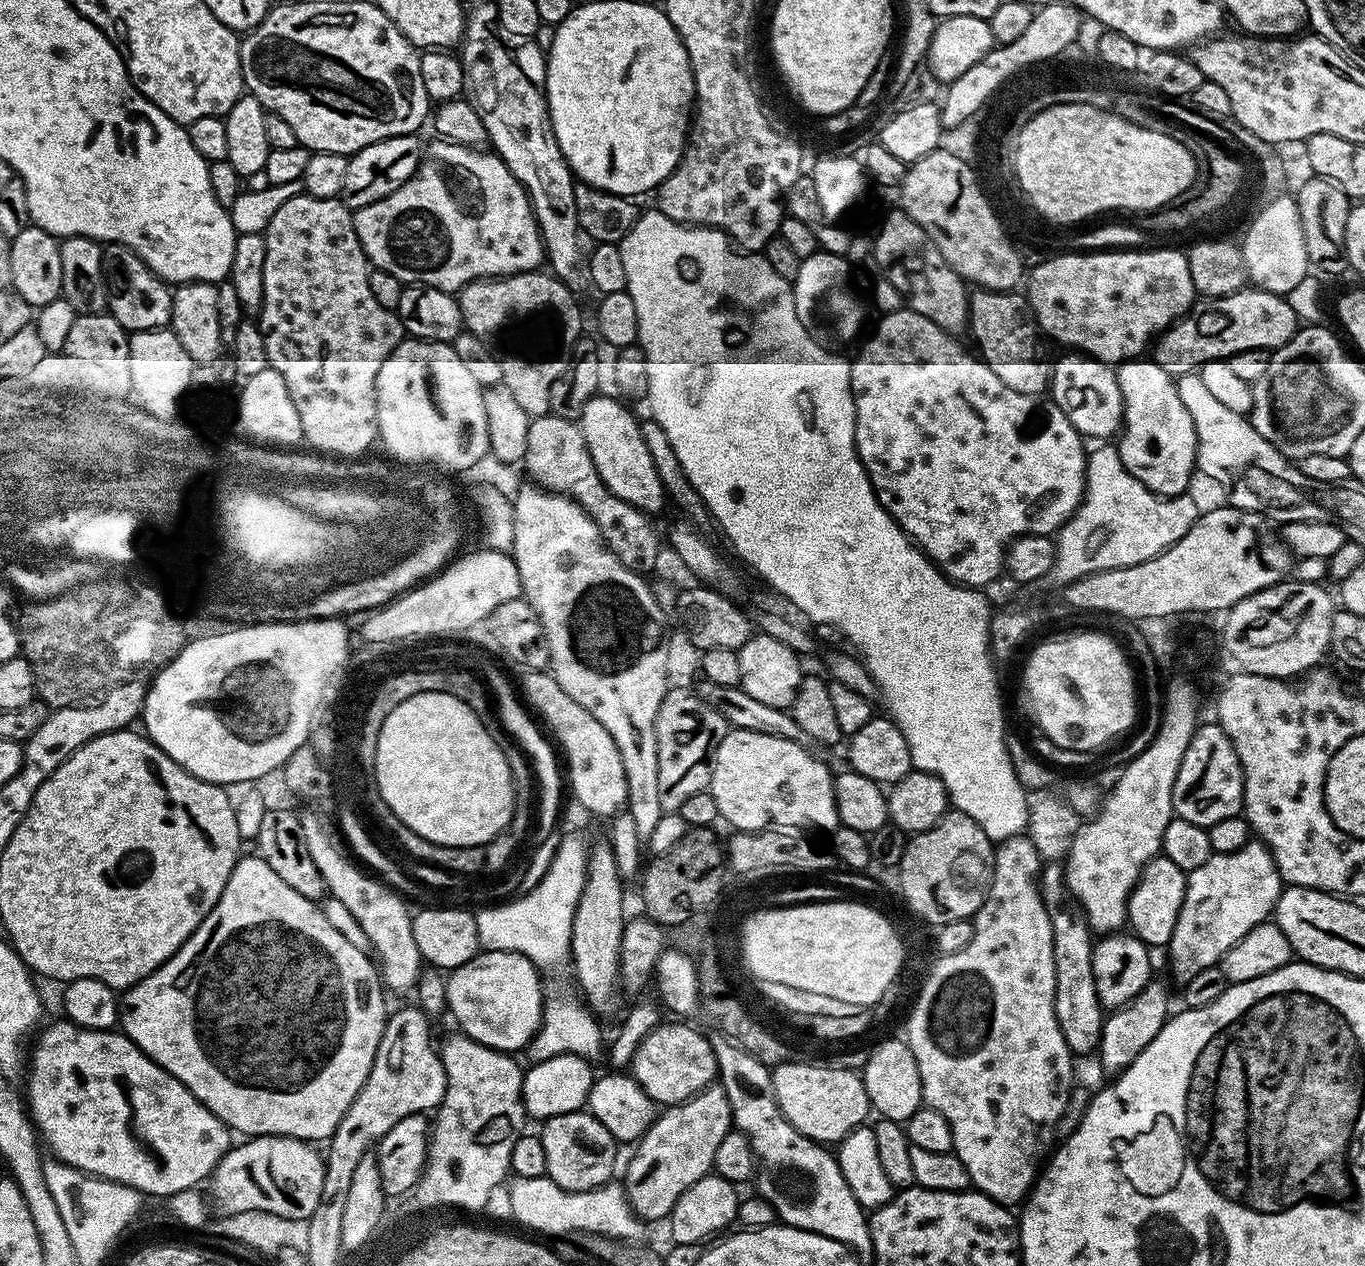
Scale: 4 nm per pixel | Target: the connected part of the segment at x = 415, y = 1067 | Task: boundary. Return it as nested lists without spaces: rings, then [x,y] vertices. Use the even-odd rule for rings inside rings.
[[[419,1007],[404,1008],[392,1013],[385,1019],[383,1036],[379,1040],[378,1050],[375,1052],[375,1060],[372,1063],[370,1074],[363,1084],[363,1090],[355,1096],[342,1122],[335,1128],[334,1134],[328,1140],[328,1152],[326,1151],[322,1198],[318,1208],[306,1222],[306,1234],[304,1244],[320,1244],[322,1248],[339,1248],[341,1246],[342,1217],[346,1208],[346,1197],[350,1192],[351,1179],[354,1176],[355,1167],[361,1162],[361,1158],[380,1139],[389,1132],[391,1126],[396,1126],[402,1118],[427,1113],[439,1107],[445,1090],[448,1088],[448,1079],[445,1074],[444,1063],[441,1062],[437,1049],[430,1044],[430,1020]]]

